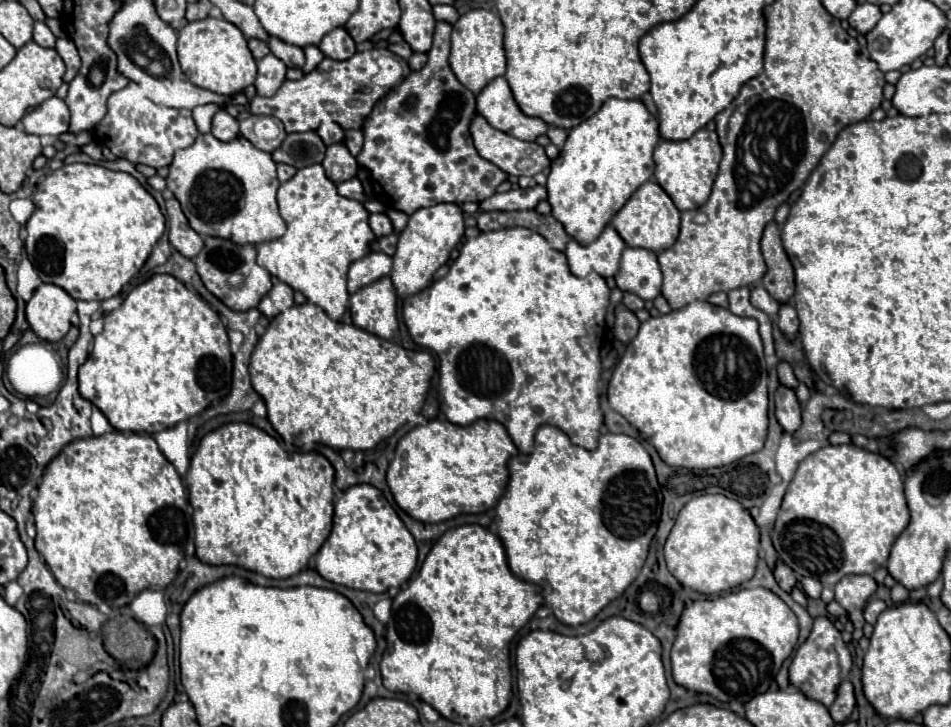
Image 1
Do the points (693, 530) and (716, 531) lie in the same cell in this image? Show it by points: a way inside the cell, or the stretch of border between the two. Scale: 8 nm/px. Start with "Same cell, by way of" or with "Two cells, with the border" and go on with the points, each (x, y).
Same cell, by way of (704, 532)

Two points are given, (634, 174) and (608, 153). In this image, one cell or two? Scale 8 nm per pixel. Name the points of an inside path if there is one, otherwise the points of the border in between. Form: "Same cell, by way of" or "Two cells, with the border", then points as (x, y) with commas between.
Same cell, by way of (622, 164)

